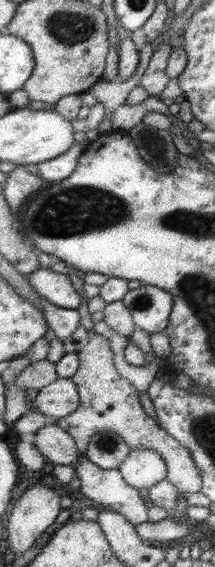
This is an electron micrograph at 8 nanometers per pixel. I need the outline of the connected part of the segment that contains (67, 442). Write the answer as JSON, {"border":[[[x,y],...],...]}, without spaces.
{"border":[[[54,422],[41,427],[35,434],[34,447],[47,463],[70,465],[78,455],[73,438]]]}

